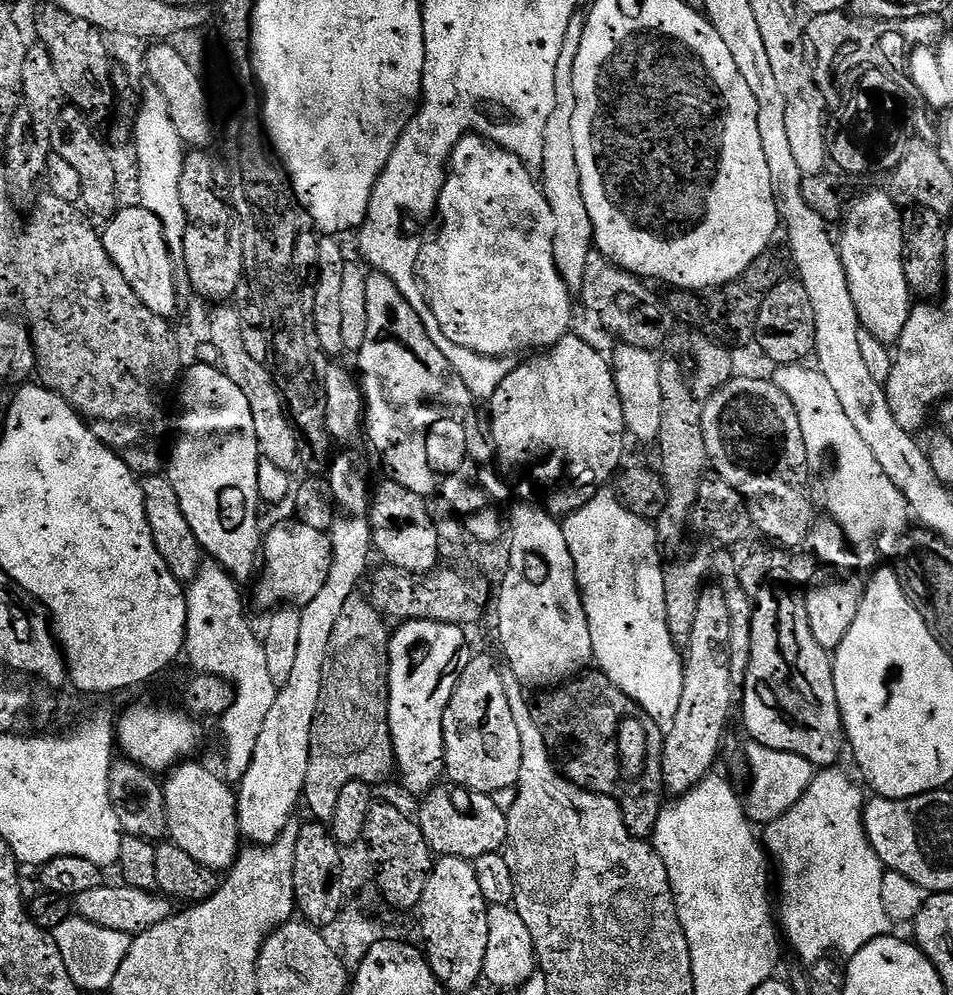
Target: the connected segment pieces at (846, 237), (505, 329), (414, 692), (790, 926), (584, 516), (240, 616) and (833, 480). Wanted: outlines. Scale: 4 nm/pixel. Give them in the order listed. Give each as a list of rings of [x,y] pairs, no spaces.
[[[887,191],[864,192],[855,200],[856,197],[847,205],[842,219],[844,229],[840,236],[838,232],[842,266],[846,270],[846,282],[850,282],[850,298],[854,298],[861,329],[871,332],[881,343],[892,346],[899,340],[914,303],[914,293],[908,287],[904,269],[904,217]]]
[[[469,134],[464,136],[452,148],[448,157],[448,167],[444,185],[436,203],[435,215],[440,216],[440,229],[433,240],[420,244],[420,253],[416,256],[416,274],[424,285],[424,296],[430,302],[430,310],[434,310],[434,318],[438,318],[438,326],[442,326],[442,334],[454,342],[454,346],[462,346],[466,350],[474,350],[474,354],[483,356],[515,357],[515,352],[527,353],[529,350],[547,350],[557,344],[564,336],[569,335],[572,327],[574,301],[573,293],[566,286],[562,274],[558,274],[558,266],[554,262],[554,214],[550,214],[550,202],[546,202],[543,187],[537,177],[526,167],[520,157],[499,148],[491,140],[482,136]]]
[[[405,620],[400,628],[391,633],[388,641],[388,721],[392,745],[396,755],[395,771],[400,772],[400,780],[408,792],[413,792],[416,798],[441,783],[444,766],[444,735],[442,722],[446,714],[446,706],[454,694],[460,681],[462,670],[466,670],[472,659],[473,649],[468,649],[469,637],[459,624],[443,624],[433,620]]]
[[[835,766],[817,771],[797,804],[784,816],[768,824],[762,835],[763,847],[774,868],[776,863],[780,871],[778,924],[783,939],[787,947],[789,944],[808,966],[831,957],[836,951],[840,951],[844,958],[851,958],[855,952],[862,950],[862,946],[889,935],[894,928],[894,922],[886,914],[886,906],[882,902],[882,878],[886,869],[864,829],[865,789],[839,770]]]
[[[608,490],[597,492],[594,498],[590,498],[590,502],[586,502],[586,506],[582,506],[577,512],[572,512],[569,516],[563,517],[564,534],[566,542],[570,548],[574,566],[576,567],[576,584],[580,587],[580,597],[584,600],[584,609],[588,615],[590,622],[590,642],[592,643],[592,655],[595,663],[598,665],[599,671],[610,678],[610,682],[614,682],[614,686],[618,686],[618,690],[625,697],[628,695],[642,711],[643,715],[649,721],[653,720],[656,724],[671,725],[674,714],[678,714],[678,702],[682,702],[682,682],[684,681],[684,661],[682,659],[681,649],[676,649],[677,641],[668,632],[668,623],[666,622],[666,602],[664,598],[664,571],[657,567],[662,556],[662,545],[656,539],[653,525],[647,519],[638,514],[631,512],[625,504],[620,503],[619,495],[608,493]]]
[[[215,562],[201,563],[198,574],[186,588],[186,634],[183,655],[188,656],[197,673],[217,676],[227,680],[236,689],[236,697],[225,716],[219,717],[220,732],[224,735],[223,779],[229,785],[239,785],[254,762],[254,746],[258,746],[258,734],[274,707],[278,686],[270,678],[266,666],[266,650],[263,639],[248,625],[244,617],[244,604],[240,601],[237,581]]]
[[[804,362],[779,365],[770,380],[790,398],[798,412],[801,423],[798,434],[804,440],[809,461],[816,462],[827,452],[832,452],[836,459],[836,469],[828,480],[826,512],[844,531],[857,561],[872,570],[895,553],[904,533],[909,531],[910,509],[898,486],[894,486],[894,482],[886,478],[886,470],[878,466],[878,458],[874,458],[870,446],[858,435],[846,410],[842,410],[842,402],[838,402],[830,381],[820,373],[819,367],[808,366]]]

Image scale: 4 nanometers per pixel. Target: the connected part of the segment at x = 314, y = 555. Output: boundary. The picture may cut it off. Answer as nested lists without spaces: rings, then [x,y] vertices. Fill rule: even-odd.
[[[299,522],[276,524],[267,529],[262,540],[262,576],[264,581],[256,592],[256,600],[267,610],[277,606],[303,606],[318,598],[318,590],[330,574],[332,550],[328,532],[314,530]]]

